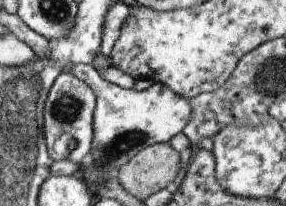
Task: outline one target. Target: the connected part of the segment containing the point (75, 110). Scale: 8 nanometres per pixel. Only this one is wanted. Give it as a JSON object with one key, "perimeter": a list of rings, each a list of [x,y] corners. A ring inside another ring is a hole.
{"perimeter":[[[61,73],[50,88],[43,111],[43,130],[48,155],[53,160],[68,159],[81,164],[92,149],[93,111],[95,95],[93,89],[71,73]]]}

